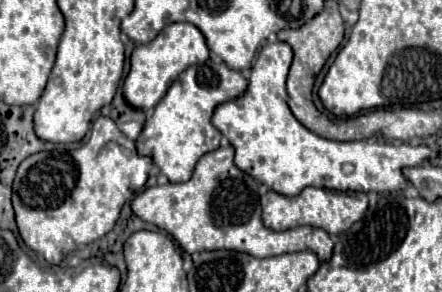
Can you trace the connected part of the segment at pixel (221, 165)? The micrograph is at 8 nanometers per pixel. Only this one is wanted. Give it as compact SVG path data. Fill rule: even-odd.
M220 146L218 150L204 154L188 182L146 188L134 198L132 210L140 220L166 230L188 254L204 250L236 250L256 258L268 258L286 252L312 250L318 260L324 262L332 256L334 248L330 236L314 226L298 226L282 232L266 228L260 218L258 182L236 168L232 146Z

